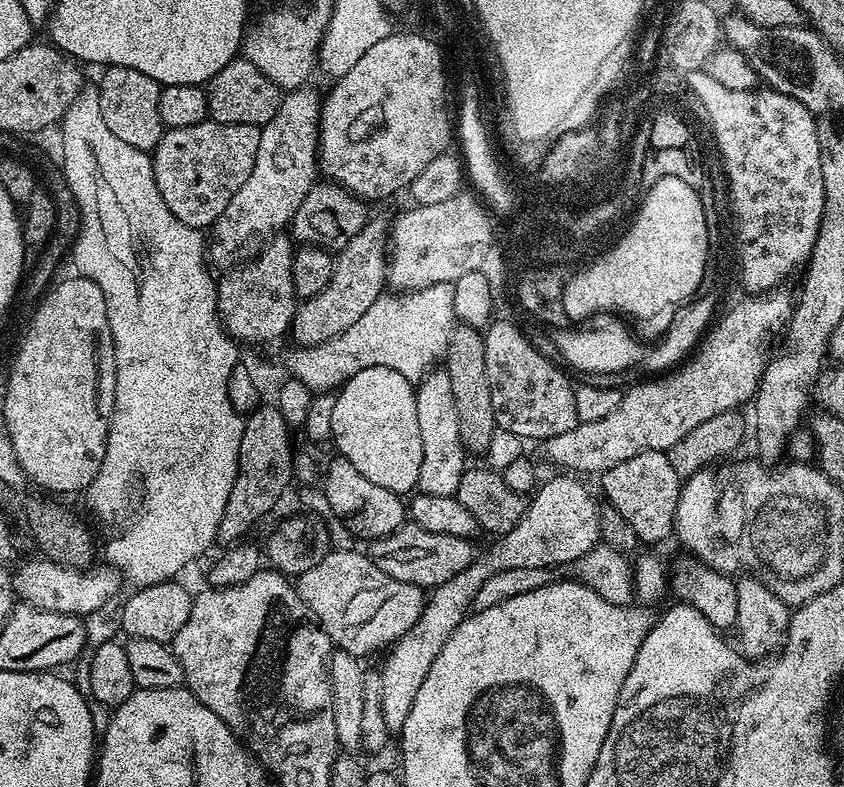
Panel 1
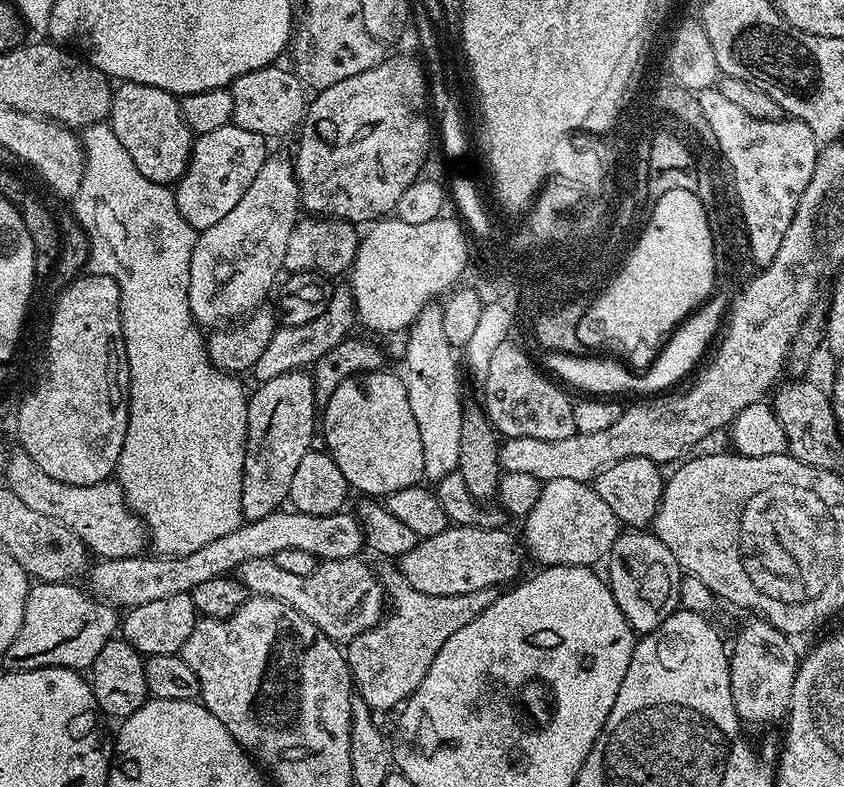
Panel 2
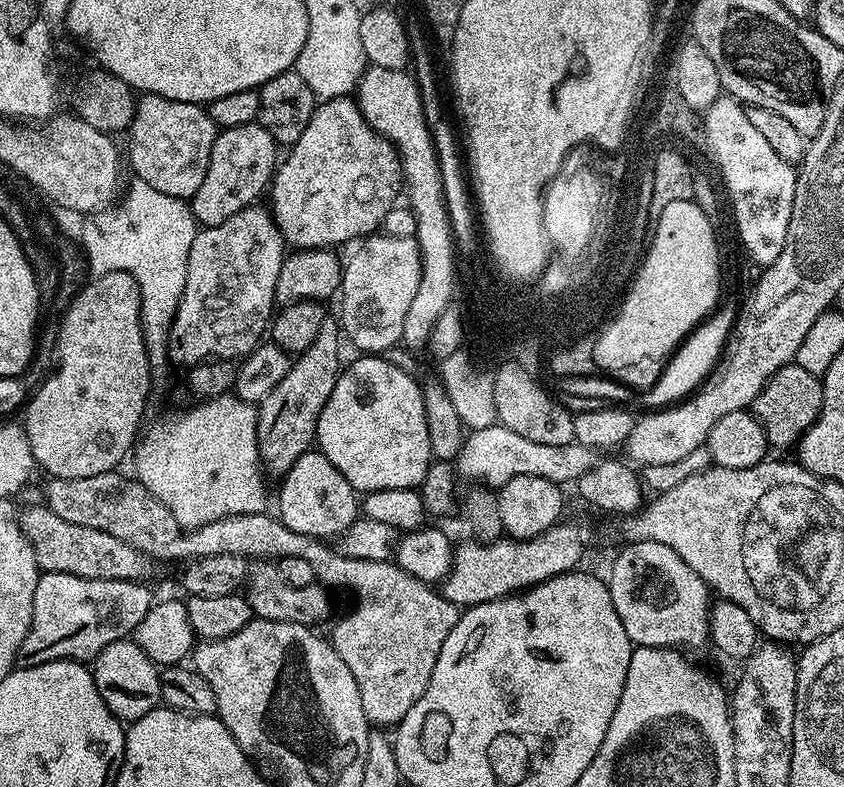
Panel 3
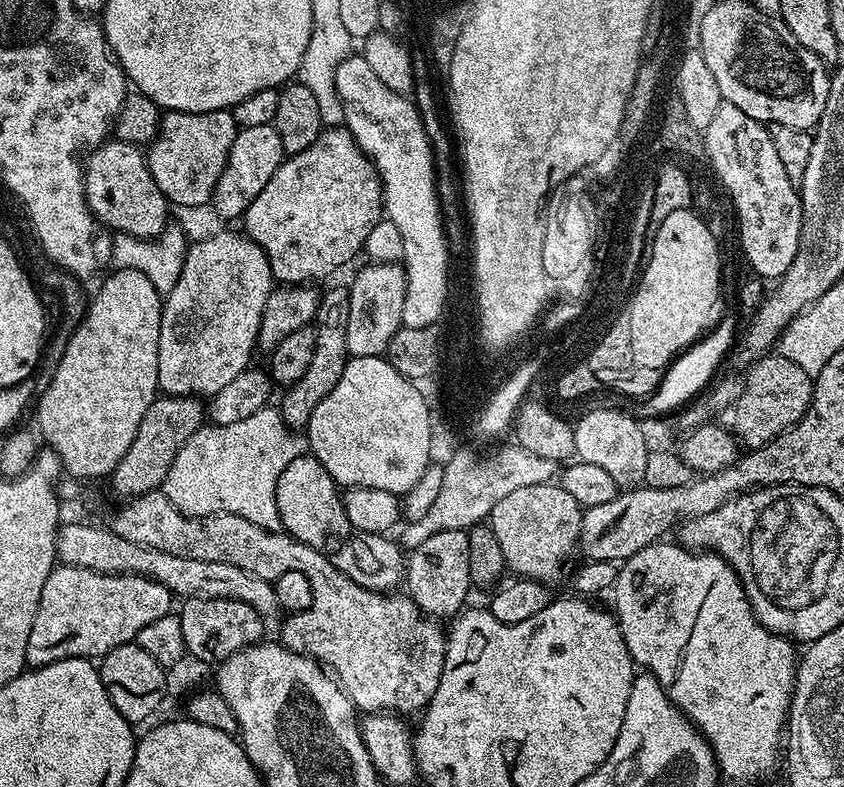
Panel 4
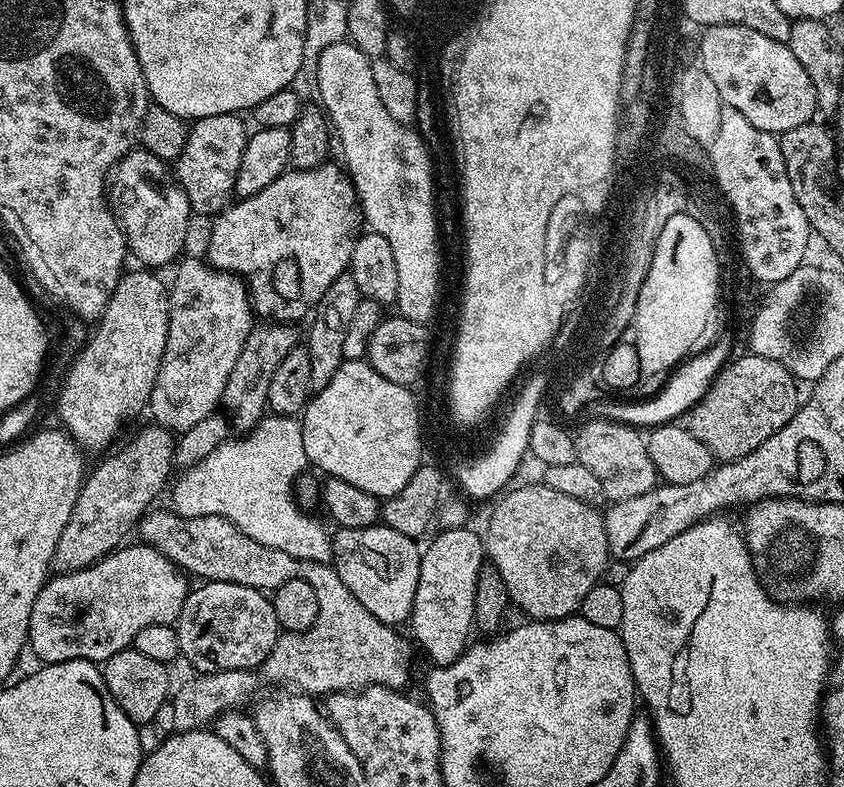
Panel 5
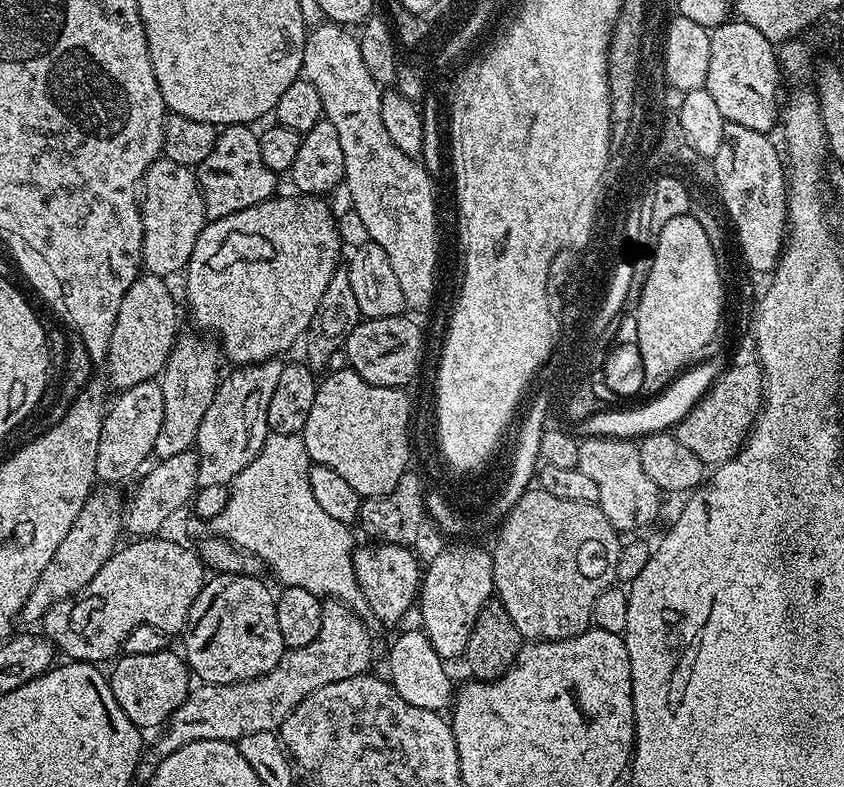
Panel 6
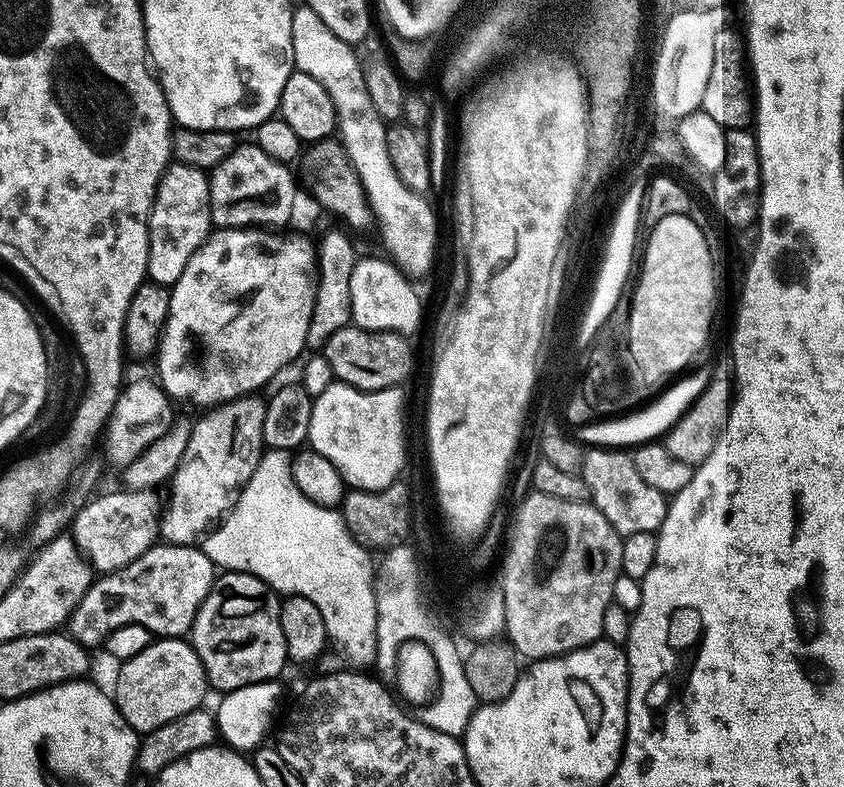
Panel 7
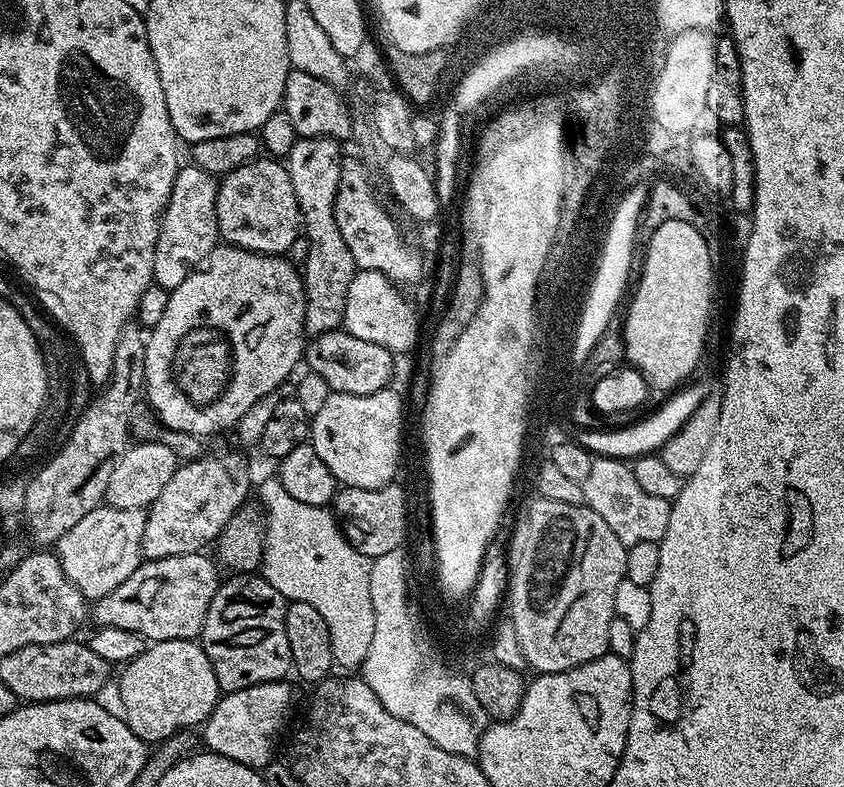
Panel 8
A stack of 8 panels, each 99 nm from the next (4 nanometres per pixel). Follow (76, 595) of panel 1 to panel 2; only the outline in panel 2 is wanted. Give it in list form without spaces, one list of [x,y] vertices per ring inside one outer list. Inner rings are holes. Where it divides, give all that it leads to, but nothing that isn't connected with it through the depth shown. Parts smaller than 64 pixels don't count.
[[[277,510],[249,519],[241,523],[238,530],[222,534],[222,538],[214,538],[214,542],[206,542],[202,550],[194,550],[185,556],[141,554],[117,560],[97,559],[86,572],[87,591],[117,609],[127,610],[142,606],[142,602],[170,598],[170,594],[191,593],[201,582],[210,582],[210,578],[235,573],[242,566],[242,562],[250,562],[250,558],[275,558],[278,550],[306,550],[320,562],[361,555],[360,547],[363,549],[366,544],[364,525],[353,513],[351,516],[348,510],[325,516],[295,510],[284,511]]]

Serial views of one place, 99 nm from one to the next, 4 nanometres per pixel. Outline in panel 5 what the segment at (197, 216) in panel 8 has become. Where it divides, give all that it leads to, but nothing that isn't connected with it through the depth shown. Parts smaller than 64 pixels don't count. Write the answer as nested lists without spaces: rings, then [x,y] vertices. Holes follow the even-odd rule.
[[[142,146],[133,148],[112,170],[108,202],[124,231],[129,253],[137,256],[145,269],[161,270],[181,259],[180,251],[188,240],[188,227],[194,221],[194,213],[192,203],[165,161]]]

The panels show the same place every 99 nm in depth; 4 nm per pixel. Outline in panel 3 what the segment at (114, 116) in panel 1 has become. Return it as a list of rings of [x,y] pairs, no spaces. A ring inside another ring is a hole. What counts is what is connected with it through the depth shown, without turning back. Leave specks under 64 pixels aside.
[[[141,95],[126,133],[127,163],[128,160],[132,163],[135,179],[146,182],[146,186],[154,186],[158,194],[191,201],[192,196],[198,194],[198,186],[202,186],[202,178],[206,178],[206,166],[210,166],[210,150],[214,150],[217,131],[214,118],[210,118],[205,105]]]

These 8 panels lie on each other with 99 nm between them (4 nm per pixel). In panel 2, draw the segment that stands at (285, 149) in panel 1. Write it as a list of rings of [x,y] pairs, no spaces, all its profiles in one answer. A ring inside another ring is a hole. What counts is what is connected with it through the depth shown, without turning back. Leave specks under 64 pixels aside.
[[[269,155],[262,170],[258,170],[254,177],[254,182],[250,182],[250,190],[242,194],[238,206],[234,206],[234,210],[230,210],[230,214],[226,214],[226,218],[221,218],[215,226],[199,233],[194,242],[194,250],[190,254],[188,297],[192,316],[201,329],[216,330],[229,322],[239,321],[267,301],[264,299],[267,298],[272,283],[274,288],[277,283],[276,275],[281,275],[284,267],[290,230],[294,230],[296,221],[301,219],[301,216],[300,183],[296,180],[293,161],[289,157],[287,160],[284,156]]]

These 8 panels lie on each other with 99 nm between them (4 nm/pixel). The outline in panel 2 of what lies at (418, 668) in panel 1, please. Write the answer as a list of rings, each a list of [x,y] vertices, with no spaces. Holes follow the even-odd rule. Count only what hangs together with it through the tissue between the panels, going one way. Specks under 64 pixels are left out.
[[[554,478],[541,483],[538,502],[534,504],[534,510],[530,510],[523,517],[524,536],[522,544],[527,555],[537,560],[537,565],[553,568],[554,566],[596,566],[603,561],[612,551],[614,542],[620,536],[622,523],[614,512],[602,502],[591,483],[575,480],[574,478]]]

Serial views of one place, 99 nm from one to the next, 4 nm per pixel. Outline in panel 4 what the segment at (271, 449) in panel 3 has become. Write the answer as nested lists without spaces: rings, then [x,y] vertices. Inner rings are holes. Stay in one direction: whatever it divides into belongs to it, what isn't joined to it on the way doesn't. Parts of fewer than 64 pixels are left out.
[[[347,287],[332,288],[321,295],[320,305],[316,311],[314,327],[316,329],[316,345],[314,346],[314,358],[310,361],[310,367],[306,374],[298,378],[291,388],[283,393],[284,401],[278,404],[280,419],[288,423],[293,430],[307,429],[310,422],[310,414],[314,414],[314,406],[334,390],[338,378],[342,378],[342,370],[346,370],[346,362],[350,359],[346,346],[346,321],[350,319],[350,294]]]

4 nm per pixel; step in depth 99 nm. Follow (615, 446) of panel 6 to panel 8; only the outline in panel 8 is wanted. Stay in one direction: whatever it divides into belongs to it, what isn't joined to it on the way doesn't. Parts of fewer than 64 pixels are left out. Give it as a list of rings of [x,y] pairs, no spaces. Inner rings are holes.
[[[611,456],[593,459],[590,474],[584,479],[583,489],[584,504],[592,508],[594,514],[598,514],[598,518],[602,518],[602,522],[606,522],[606,526],[610,526],[610,530],[614,530],[614,534],[618,534],[618,542],[622,542],[625,546],[638,542],[650,542],[655,545],[664,539],[666,526],[670,526],[670,510],[672,509],[670,500],[666,497],[648,494],[642,490],[633,469],[623,459]]]

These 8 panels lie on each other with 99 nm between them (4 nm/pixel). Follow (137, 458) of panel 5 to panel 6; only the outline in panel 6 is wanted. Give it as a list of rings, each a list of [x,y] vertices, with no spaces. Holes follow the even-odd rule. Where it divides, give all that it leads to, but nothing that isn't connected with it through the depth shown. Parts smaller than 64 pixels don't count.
[[[115,487],[101,488],[101,492],[100,489],[93,491],[88,497],[78,518],[74,518],[74,526],[70,526],[66,538],[62,538],[58,550],[54,550],[54,558],[50,558],[46,570],[42,570],[38,582],[34,582],[34,590],[30,590],[30,598],[26,598],[20,611],[21,621],[25,620],[28,624],[39,625],[44,619],[46,610],[50,610],[54,602],[62,602],[62,598],[68,598],[78,590],[82,590],[82,586],[86,586],[90,578],[94,578],[94,574],[98,574],[98,570],[106,566],[106,562],[121,543],[125,501],[122,496],[120,500],[119,494],[115,492],[117,490]]]

